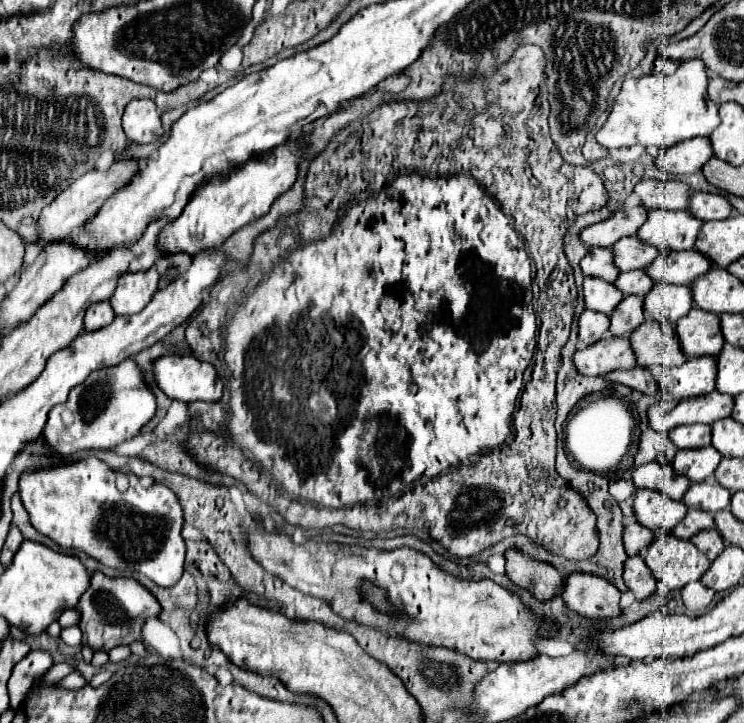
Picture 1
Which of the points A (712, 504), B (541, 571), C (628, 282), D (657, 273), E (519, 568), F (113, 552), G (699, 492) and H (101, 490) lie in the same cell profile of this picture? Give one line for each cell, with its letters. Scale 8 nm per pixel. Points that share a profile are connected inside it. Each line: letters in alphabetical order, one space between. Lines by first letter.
A G
B E
C
D
F H

